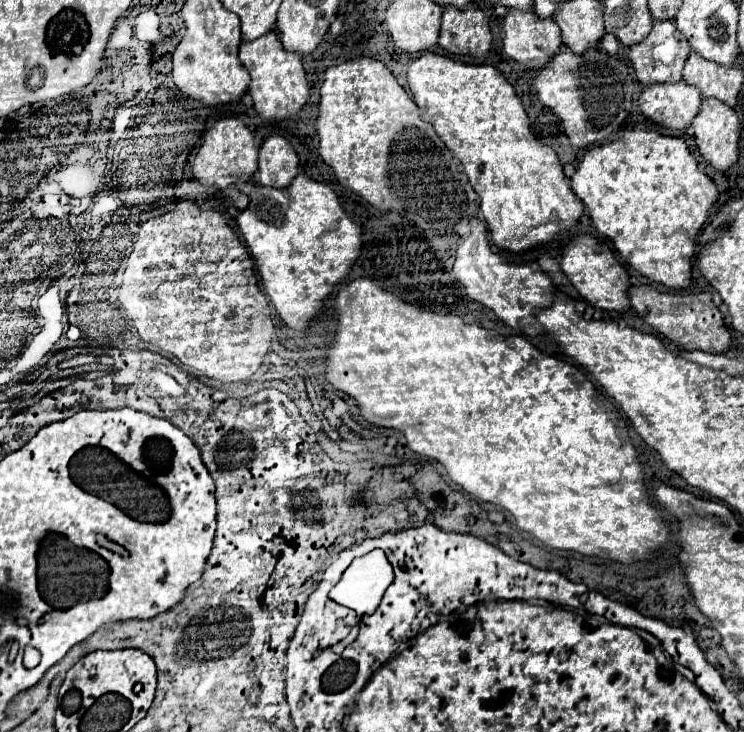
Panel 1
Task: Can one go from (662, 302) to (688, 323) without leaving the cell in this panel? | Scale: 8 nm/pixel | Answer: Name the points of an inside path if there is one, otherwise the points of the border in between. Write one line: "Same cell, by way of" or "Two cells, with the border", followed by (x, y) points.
Same cell, by way of (676, 311)

